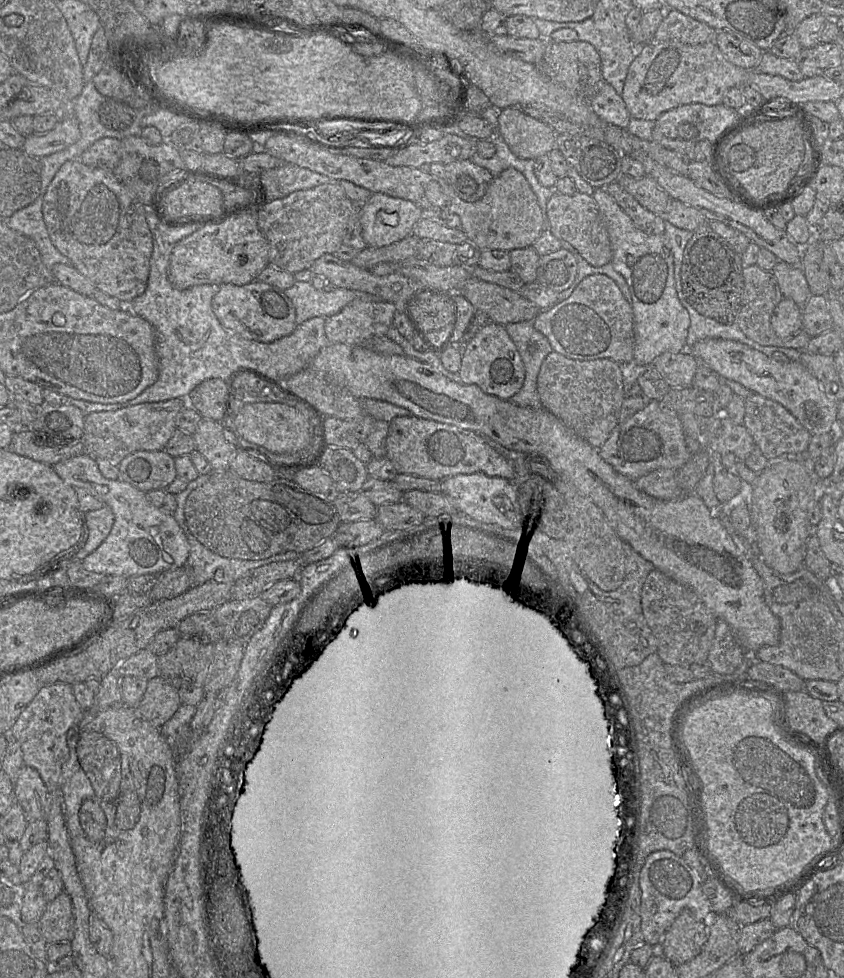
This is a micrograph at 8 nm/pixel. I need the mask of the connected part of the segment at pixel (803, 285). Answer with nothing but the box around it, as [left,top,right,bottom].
[772,261,811,308]

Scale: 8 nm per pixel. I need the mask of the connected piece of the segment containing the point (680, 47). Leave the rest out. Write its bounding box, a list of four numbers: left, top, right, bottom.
[621,41,805,121]

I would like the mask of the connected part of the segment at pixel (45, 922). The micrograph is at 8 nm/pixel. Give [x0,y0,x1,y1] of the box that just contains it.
[38,891,74,945]

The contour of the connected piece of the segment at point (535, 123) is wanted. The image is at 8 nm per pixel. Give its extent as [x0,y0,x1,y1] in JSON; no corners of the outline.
[497,107,558,159]

